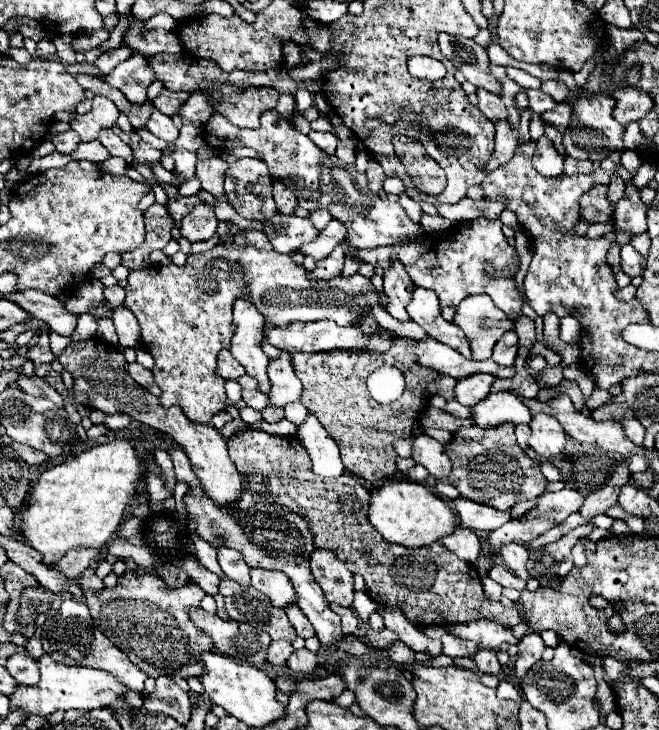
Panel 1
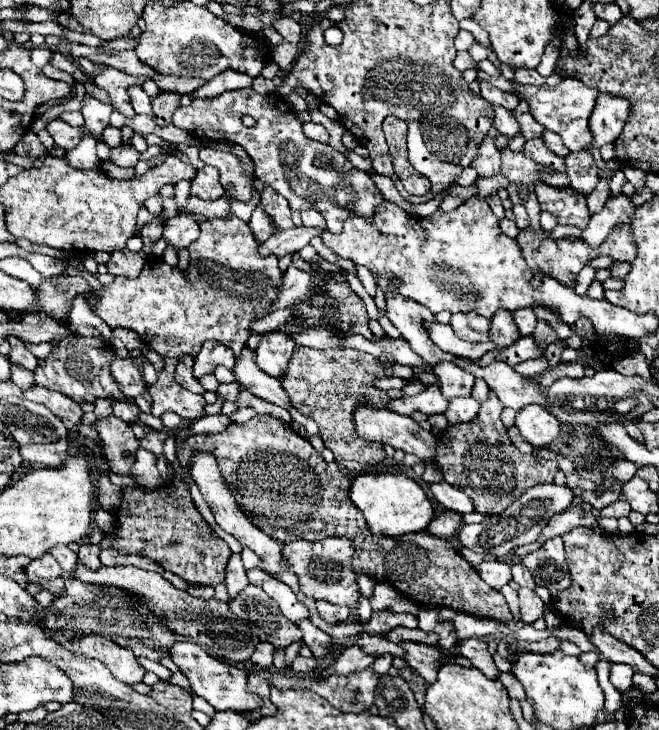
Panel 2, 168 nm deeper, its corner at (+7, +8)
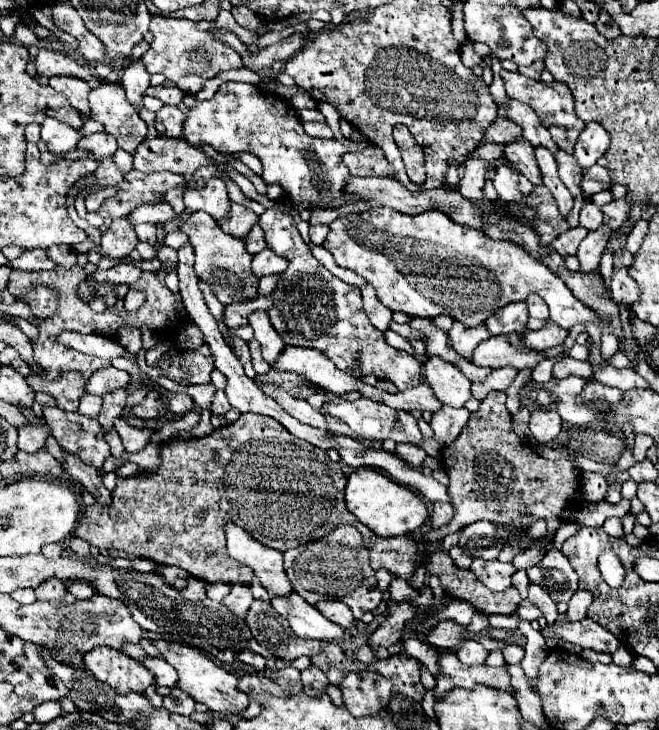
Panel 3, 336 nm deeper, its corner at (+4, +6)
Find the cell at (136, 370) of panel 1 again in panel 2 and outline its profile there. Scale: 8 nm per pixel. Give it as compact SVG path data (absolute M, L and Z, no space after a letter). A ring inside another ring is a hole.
M132 356L132 358L116 358L110 366L112 376L122 386L122 392L128 398L136 398L146 392L146 382L140 372L140 366L144 364L144 356Z

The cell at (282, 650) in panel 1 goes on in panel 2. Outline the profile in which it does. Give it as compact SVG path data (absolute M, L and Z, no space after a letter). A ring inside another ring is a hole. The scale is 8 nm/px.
M260 642L250 658L250 662L262 666L262 668L268 668L272 666L272 654L274 654L274 646L270 642Z

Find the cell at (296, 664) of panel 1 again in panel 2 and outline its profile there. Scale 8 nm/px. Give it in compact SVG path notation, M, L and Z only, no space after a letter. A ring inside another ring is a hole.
M296 656L292 662L292 672L296 674L312 674L318 668L318 660L316 658L306 658L306 656Z

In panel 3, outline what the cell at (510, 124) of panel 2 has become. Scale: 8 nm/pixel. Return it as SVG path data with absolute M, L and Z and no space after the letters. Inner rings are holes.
M517 138L515 142L509 142L503 148L503 154L507 162L511 162L531 184L535 186L543 184L543 178L539 178L539 166L535 164L533 146L529 142L525 142L523 138Z

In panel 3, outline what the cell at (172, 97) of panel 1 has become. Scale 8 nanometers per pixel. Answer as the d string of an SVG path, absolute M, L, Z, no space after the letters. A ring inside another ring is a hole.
M163 106L157 112L157 118L155 118L155 130L161 136L181 138L181 134L183 134L183 118L185 118L185 114L179 108Z

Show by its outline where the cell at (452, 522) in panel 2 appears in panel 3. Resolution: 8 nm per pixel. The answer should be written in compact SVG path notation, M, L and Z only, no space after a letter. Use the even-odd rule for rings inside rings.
M433 502L431 504L431 526L441 528L453 518L453 506L449 502Z

